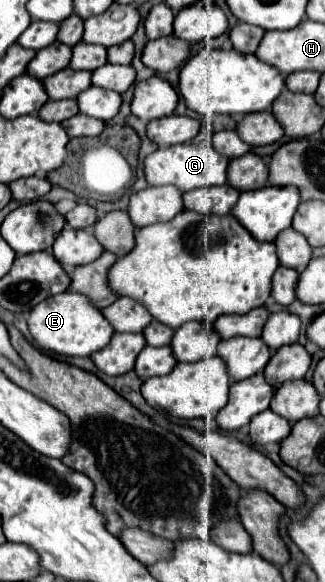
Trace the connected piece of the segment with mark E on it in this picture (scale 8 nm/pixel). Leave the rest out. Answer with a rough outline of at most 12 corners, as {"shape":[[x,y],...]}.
{"shape":[[70,290],[38,304],[28,328],[42,348],[90,356],[114,326]]}

